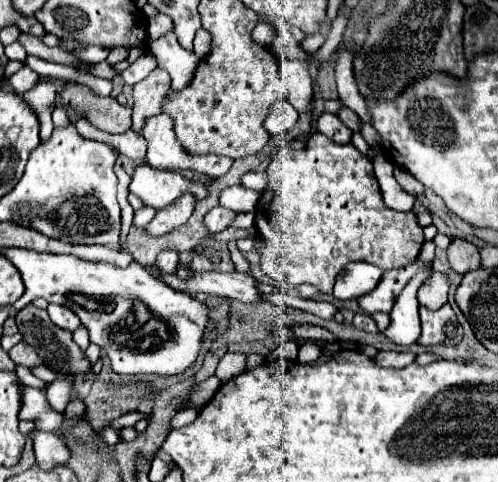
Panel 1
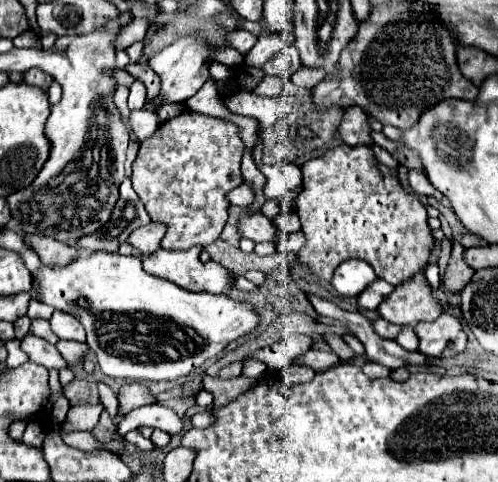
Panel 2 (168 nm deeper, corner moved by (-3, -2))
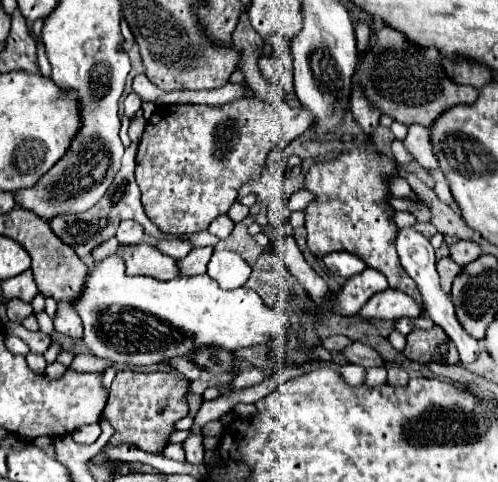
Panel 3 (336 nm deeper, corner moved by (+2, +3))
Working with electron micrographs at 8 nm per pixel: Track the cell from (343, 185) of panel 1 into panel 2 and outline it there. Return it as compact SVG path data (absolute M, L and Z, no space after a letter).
M339 145L303 165L303 193L297 199L297 215L307 243L299 261L321 281L331 281L333 271L345 259L367 261L377 277L391 285L411 281L425 269L433 245L423 203L403 189L397 175L383 167L367 145Z

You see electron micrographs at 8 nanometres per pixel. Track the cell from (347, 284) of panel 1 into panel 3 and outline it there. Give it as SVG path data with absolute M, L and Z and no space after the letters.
M332 252L332 254L326 254L322 260L324 260L328 272L342 278L342 280L356 276L366 268L364 260L356 254L350 254L350 252Z

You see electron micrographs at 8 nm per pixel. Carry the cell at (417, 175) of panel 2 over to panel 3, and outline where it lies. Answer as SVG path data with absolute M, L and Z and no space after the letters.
M434 168L434 170L428 170L428 174L430 174L430 176L434 178L434 182L436 182L436 186L434 186L434 192L436 192L436 196L438 196L442 202L450 204L450 202L452 202L452 194L450 194L448 182L444 180L442 172L440 172L438 168Z

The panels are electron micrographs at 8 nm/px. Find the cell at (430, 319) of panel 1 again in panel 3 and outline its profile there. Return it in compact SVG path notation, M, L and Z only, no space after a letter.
M432 326L430 330L414 330L406 336L408 344L404 348L404 356L416 362L442 362L442 364L456 364L458 350L454 342L442 332L442 328Z

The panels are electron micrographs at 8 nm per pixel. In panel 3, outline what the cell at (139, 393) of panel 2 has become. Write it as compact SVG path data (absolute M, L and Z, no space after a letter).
M122 368L116 372L112 382L103 416L114 426L112 440L116 444L128 442L140 450L158 454L168 436L174 432L174 422L188 414L186 392L190 382L186 378L176 378L166 372L134 372Z

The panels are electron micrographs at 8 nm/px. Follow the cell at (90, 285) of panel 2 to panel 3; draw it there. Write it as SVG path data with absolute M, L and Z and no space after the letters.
M108 256L104 260L94 260L90 264L90 274L80 296L72 302L72 308L80 314L84 322L84 344L88 350L122 366L154 366L168 362L172 358L190 358L194 352L204 348L226 348L238 350L244 346L264 344L274 338L282 338L288 332L290 320L286 314L270 310L262 298L248 288L222 290L208 274L202 276L182 276L178 280L156 280L150 276L128 276L126 264L120 256Z

